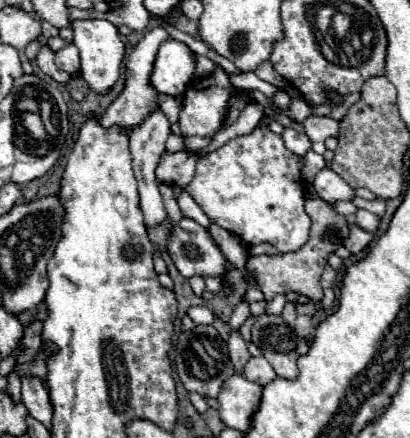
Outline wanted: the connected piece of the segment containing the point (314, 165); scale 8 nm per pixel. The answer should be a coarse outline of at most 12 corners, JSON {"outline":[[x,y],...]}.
{"outline":[[309,150],[303,156],[302,175],[312,184],[315,175],[332,161],[334,152],[323,156]]}

